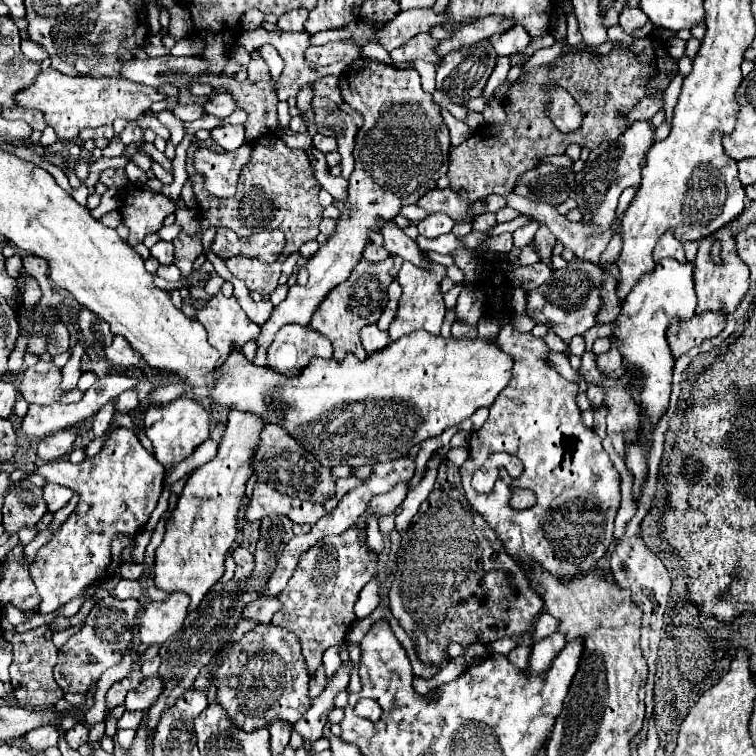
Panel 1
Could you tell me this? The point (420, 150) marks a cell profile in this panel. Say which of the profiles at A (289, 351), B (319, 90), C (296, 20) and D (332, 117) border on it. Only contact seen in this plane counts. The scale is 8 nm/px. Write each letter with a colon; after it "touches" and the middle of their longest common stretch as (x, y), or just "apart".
A: touches (277, 332)
B: touches (340, 89)
C: apart
D: touches (354, 154)

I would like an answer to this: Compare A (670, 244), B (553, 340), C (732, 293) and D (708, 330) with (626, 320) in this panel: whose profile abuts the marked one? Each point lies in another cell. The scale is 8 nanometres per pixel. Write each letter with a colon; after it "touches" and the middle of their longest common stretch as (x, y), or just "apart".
A: touches (672, 258)
B: apart
C: touches (695, 287)
D: touches (667, 334)

